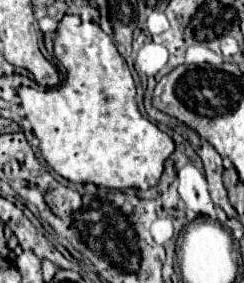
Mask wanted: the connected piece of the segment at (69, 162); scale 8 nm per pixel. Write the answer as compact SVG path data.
M63 16L61 22L59 22L59 28L57 28L57 38L55 38L55 58L65 66L67 70L67 78L63 81L61 86L57 88L50 88L46 90L37 90L33 88L27 88L27 86L19 86L17 94L21 98L21 106L25 110L25 116L27 120L31 122L33 126L33 134L39 138L39 150L41 150L41 156L45 158L45 162L63 178L71 180L71 182L93 182L95 186L103 186L103 188L139 188L139 190L147 190L151 186L157 186L159 178L161 178L161 172L163 172L163 164L165 160L171 156L175 144L173 144L173 138L165 132L161 132L153 122L149 122L147 118L141 116L139 108L137 108L137 102L135 102L135 82L131 78L131 72L127 68L127 62L123 60L123 56L117 52L117 48L113 48L113 40L109 40L109 36L93 22L83 22L79 16Z

